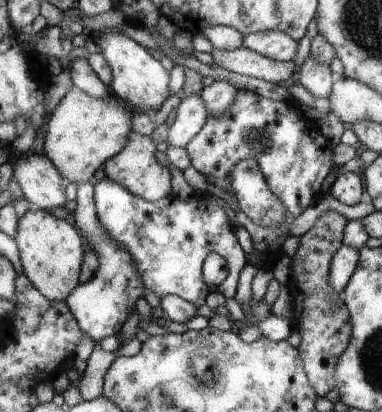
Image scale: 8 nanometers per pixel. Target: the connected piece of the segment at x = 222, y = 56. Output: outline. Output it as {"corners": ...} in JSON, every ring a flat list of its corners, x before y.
{"corners":[[246,47,233,51,214,49,211,55,213,61,226,70,276,84,288,80,292,74,298,72,298,67,293,60,280,62,264,57,259,52,254,52]]}

